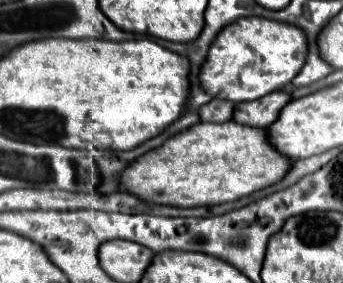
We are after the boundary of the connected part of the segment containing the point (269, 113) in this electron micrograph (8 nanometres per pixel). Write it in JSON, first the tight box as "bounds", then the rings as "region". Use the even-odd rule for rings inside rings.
{"bounds":[232,90,290,128],"region":[[[276,90],[258,100],[236,104],[232,120],[252,128],[266,128],[270,122],[274,122],[274,118],[278,116],[278,112],[288,100],[290,100],[290,94]]]}

